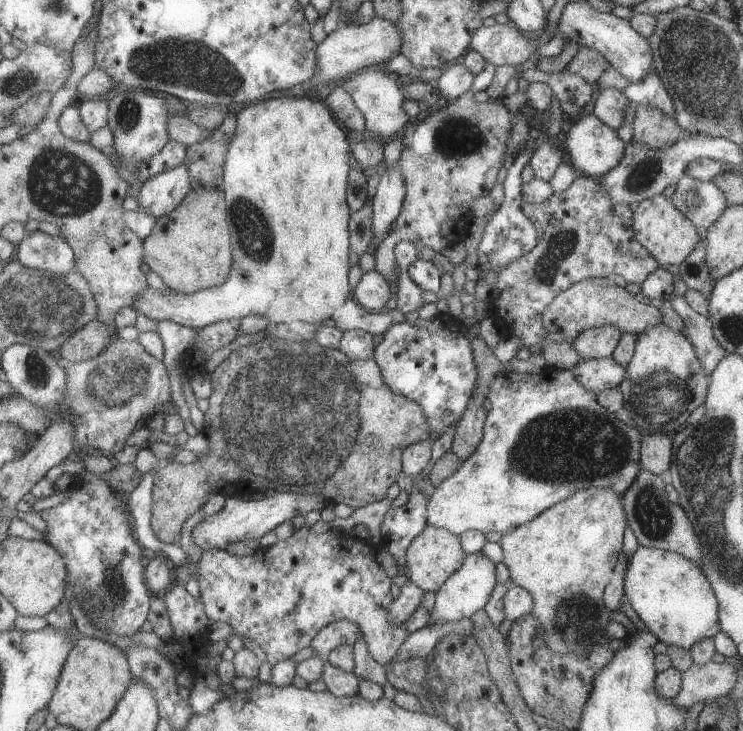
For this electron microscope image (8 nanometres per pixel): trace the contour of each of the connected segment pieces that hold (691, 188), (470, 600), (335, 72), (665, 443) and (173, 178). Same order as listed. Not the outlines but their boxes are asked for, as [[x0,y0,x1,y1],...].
[[671,174,727,232],[428,551,495,626],[310,17,401,90],[640,433,673,477],[135,164,190,219]]

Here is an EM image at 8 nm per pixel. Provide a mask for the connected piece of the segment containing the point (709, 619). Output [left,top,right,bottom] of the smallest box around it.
[623,546,720,650]

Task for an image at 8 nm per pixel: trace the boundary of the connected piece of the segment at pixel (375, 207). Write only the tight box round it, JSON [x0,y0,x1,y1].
[371,166,405,237]

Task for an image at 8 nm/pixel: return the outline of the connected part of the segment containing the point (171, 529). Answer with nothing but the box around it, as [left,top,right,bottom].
[150,337,430,544]

